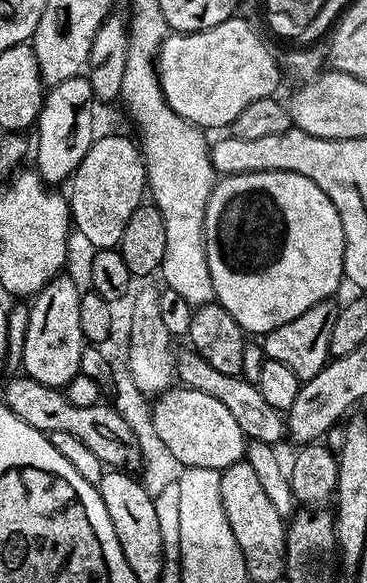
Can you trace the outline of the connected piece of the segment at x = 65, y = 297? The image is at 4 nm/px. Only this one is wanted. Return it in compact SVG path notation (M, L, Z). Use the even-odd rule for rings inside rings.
M65 277L52 278L32 299L21 366L22 371L28 377L39 380L39 384L58 388L68 387L71 379L81 373L81 353L87 345L83 327L79 324L82 291Z

